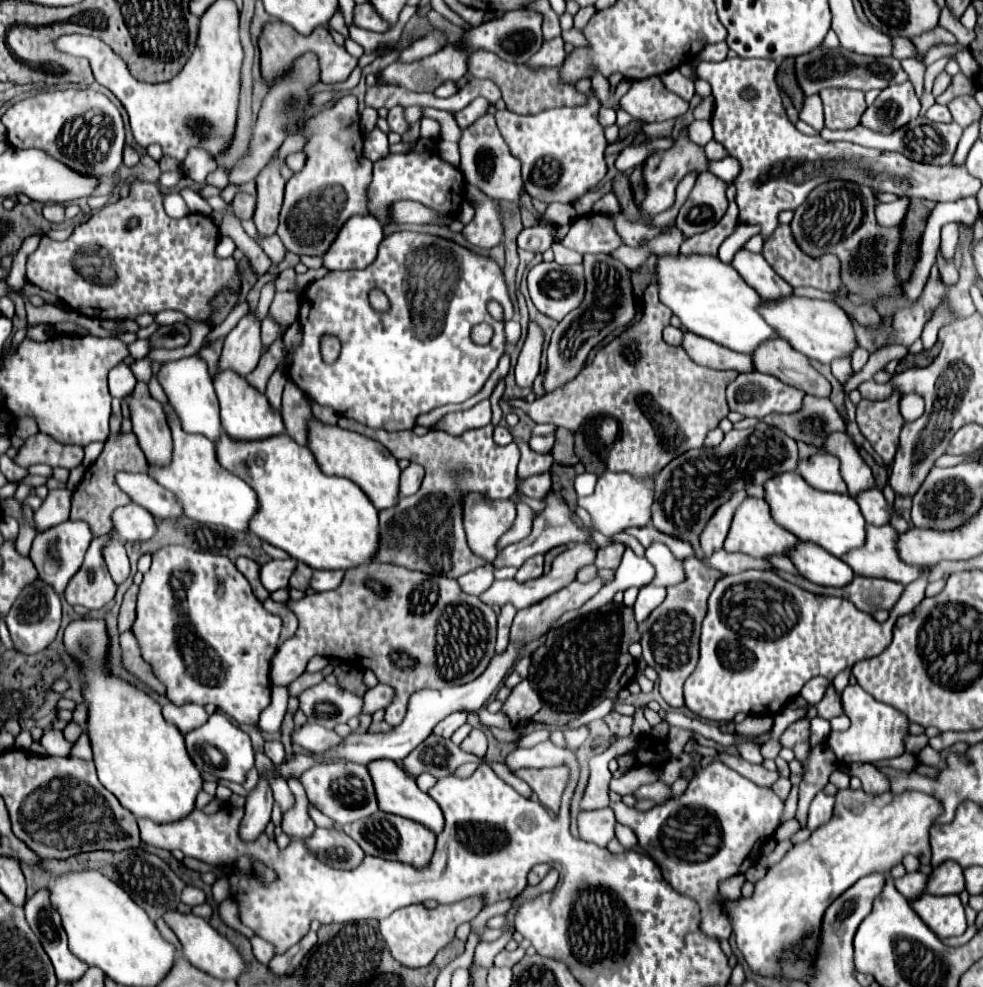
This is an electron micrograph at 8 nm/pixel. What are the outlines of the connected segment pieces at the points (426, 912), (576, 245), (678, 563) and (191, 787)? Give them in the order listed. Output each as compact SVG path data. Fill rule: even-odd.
M470 896L454 904L438 904L436 908L428 908L424 904L412 904L398 908L390 916L380 920L380 932L388 942L394 960L398 960L408 968L428 966L434 960L434 956L452 942L456 928L464 922L470 922L480 910L482 910L482 896Z
M588 214L576 218L570 232L562 240L562 244L570 250L576 250L580 254L608 254L616 250L622 240L614 230L614 224L608 216L602 214Z
M654 542L646 550L646 556L648 556L648 562L656 570L656 576L652 580L654 586L674 586L674 584L680 584L686 578L682 560L676 558L666 544Z
M78 618L72 620L64 630L64 648L80 664L80 680L84 682L82 698L88 704L88 722L86 732L94 752L94 764L98 778L106 790L110 790L124 808L128 808L136 818L152 818L154 822L176 822L194 810L194 800L198 790L202 790L202 778L198 768L192 764L186 748L184 736L166 722L162 716L162 706L148 696L144 690L138 690L134 684L112 676L106 668L110 636L106 630L104 618Z

